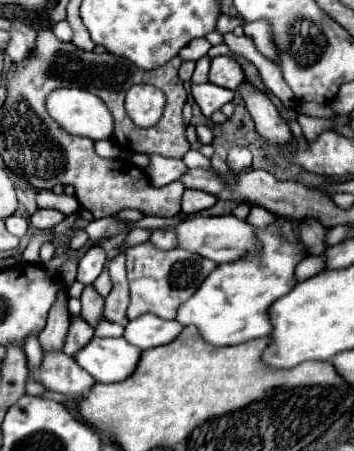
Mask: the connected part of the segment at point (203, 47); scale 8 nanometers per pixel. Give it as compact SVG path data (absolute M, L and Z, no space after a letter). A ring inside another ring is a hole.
M197 38L197 40L191 40L187 46L183 46L179 50L179 56L183 60L199 60L207 54L207 50L211 48L211 44L205 40L205 38Z

